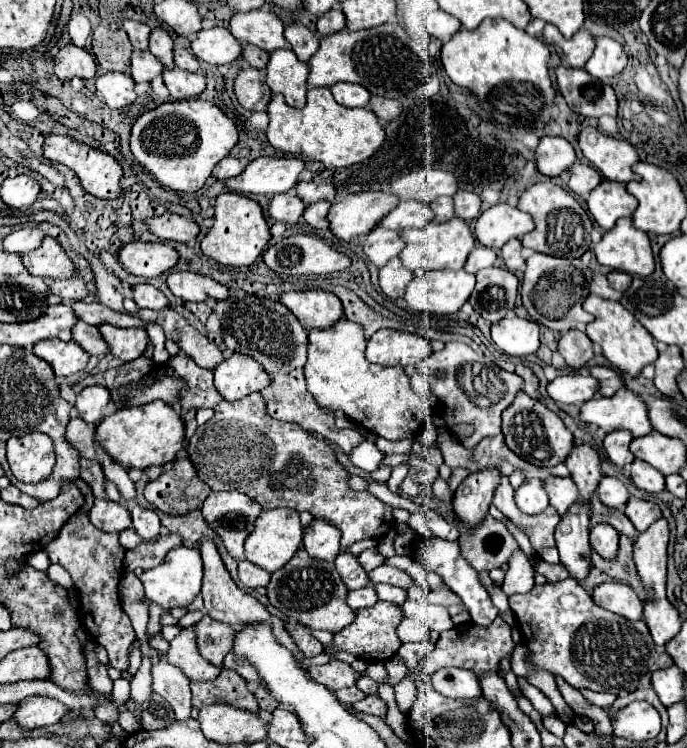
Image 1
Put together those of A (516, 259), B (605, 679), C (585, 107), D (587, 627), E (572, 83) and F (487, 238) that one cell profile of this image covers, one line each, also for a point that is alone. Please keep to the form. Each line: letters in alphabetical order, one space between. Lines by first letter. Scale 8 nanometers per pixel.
A
B D
C E
F

